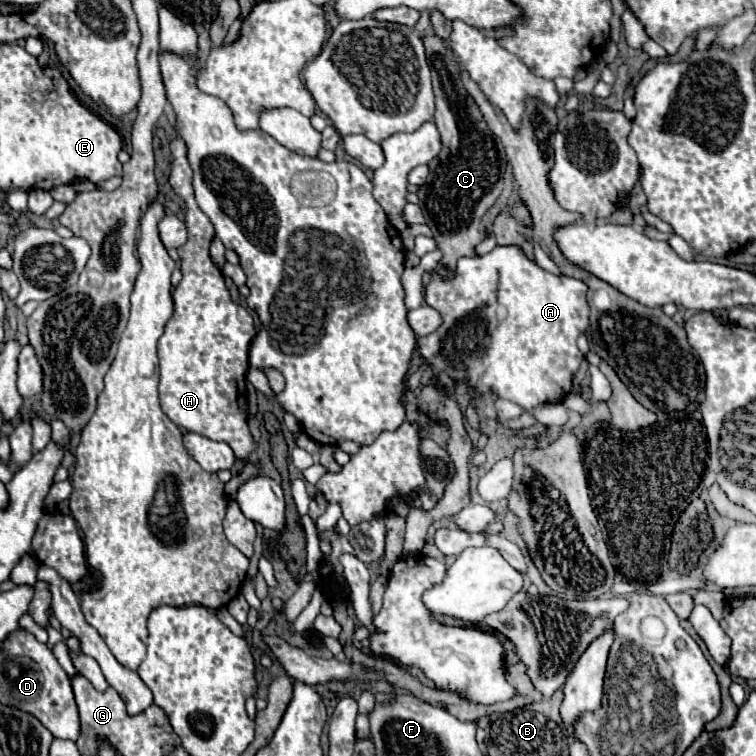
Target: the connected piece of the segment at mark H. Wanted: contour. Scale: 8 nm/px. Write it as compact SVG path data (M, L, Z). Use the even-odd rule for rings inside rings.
M174 139L172 155L170 183L186 201L188 241L178 249L182 281L172 291L174 315L158 341L160 405L178 427L214 441L224 441L238 459L246 459L256 449L246 421L248 347L256 329L248 311L230 299L222 271L210 259L208 247L214 237L214 227L194 201L192 169L182 139Z

